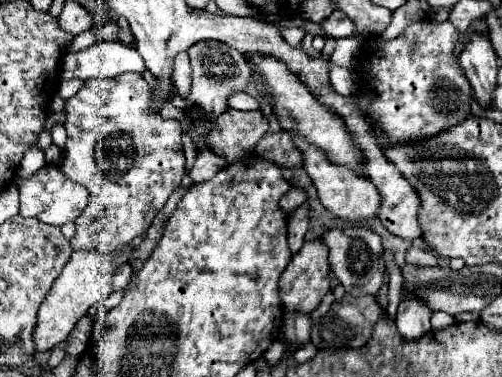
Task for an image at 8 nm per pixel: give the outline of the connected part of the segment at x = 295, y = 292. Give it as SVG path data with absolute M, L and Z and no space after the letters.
M317 237L313 241L307 241L297 255L293 255L291 263L281 275L279 281L279 291L281 291L281 303L289 311L301 311L301 313L311 313L321 299L329 293L331 287L331 267L329 267L329 249L323 245L323 241Z

